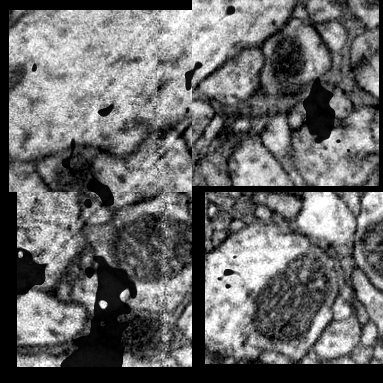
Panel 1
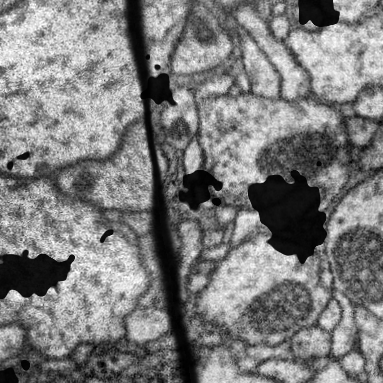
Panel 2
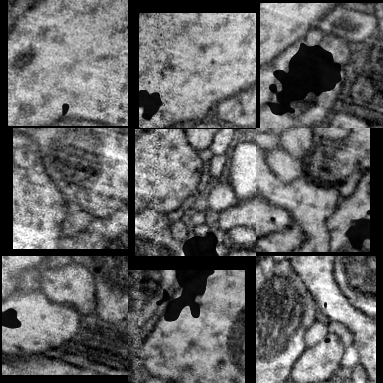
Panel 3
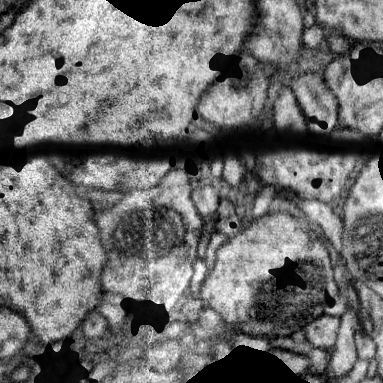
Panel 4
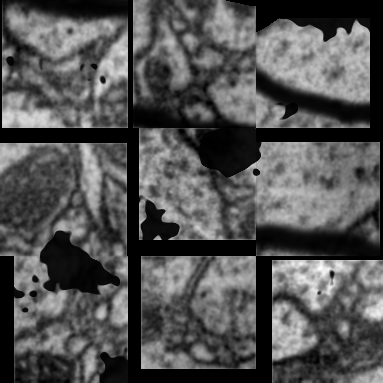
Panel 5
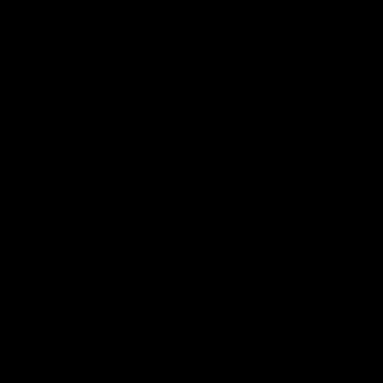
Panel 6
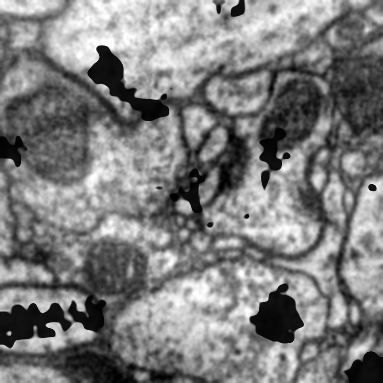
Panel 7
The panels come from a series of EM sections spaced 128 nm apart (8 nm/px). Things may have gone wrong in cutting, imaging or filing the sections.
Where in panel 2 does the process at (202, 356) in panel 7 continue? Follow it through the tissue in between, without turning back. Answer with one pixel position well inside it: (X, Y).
(264, 292)

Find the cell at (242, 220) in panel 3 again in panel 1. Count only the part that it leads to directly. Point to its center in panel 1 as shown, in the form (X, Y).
(289, 206)

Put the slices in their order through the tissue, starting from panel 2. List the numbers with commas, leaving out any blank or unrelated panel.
2, 4, 5, 1, 3, 7

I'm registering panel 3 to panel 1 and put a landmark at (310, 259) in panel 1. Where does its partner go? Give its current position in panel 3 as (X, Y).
(290, 278)

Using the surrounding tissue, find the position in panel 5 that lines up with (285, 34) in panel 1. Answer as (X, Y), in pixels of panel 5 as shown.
(160, 66)

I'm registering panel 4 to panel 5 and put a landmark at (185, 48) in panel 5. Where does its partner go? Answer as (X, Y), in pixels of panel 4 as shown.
(314, 44)

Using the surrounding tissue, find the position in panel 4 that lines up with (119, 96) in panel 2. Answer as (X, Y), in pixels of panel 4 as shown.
(108, 118)

